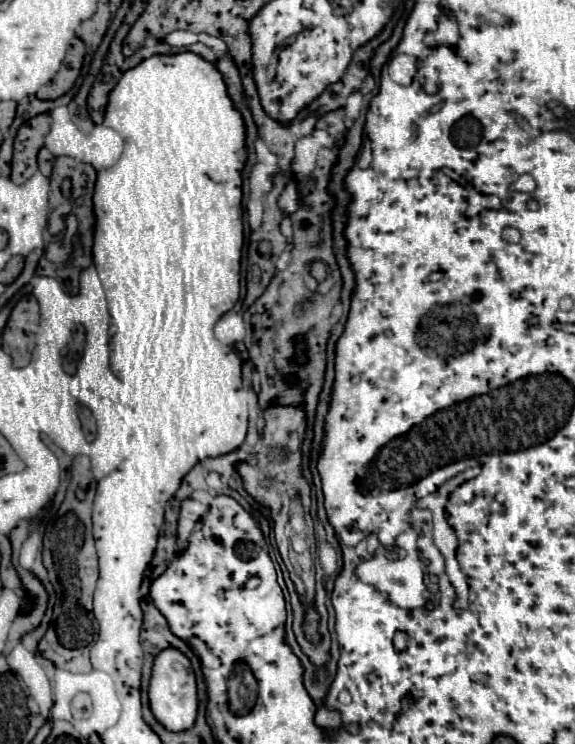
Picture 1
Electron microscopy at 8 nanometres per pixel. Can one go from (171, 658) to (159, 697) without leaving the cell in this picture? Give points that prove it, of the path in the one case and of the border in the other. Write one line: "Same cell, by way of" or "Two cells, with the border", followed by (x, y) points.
Same cell, by way of (162, 677)

